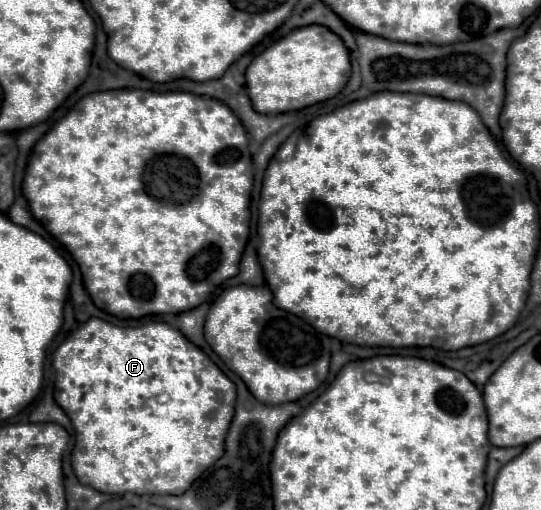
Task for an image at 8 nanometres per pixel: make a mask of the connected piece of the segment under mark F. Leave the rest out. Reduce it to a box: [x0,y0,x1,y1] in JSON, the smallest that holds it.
[52,318,236,494]

